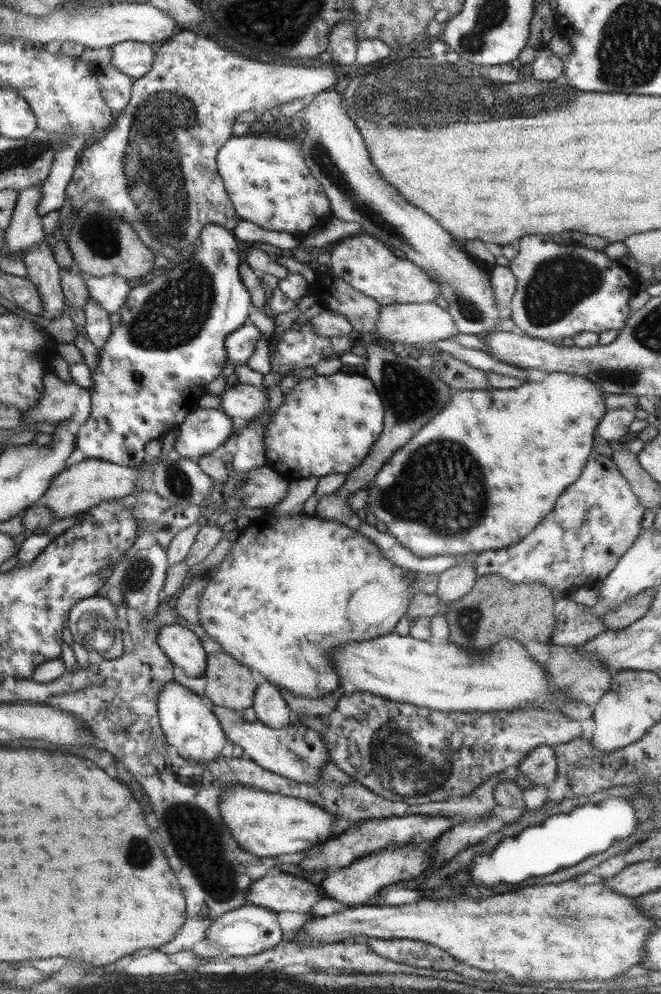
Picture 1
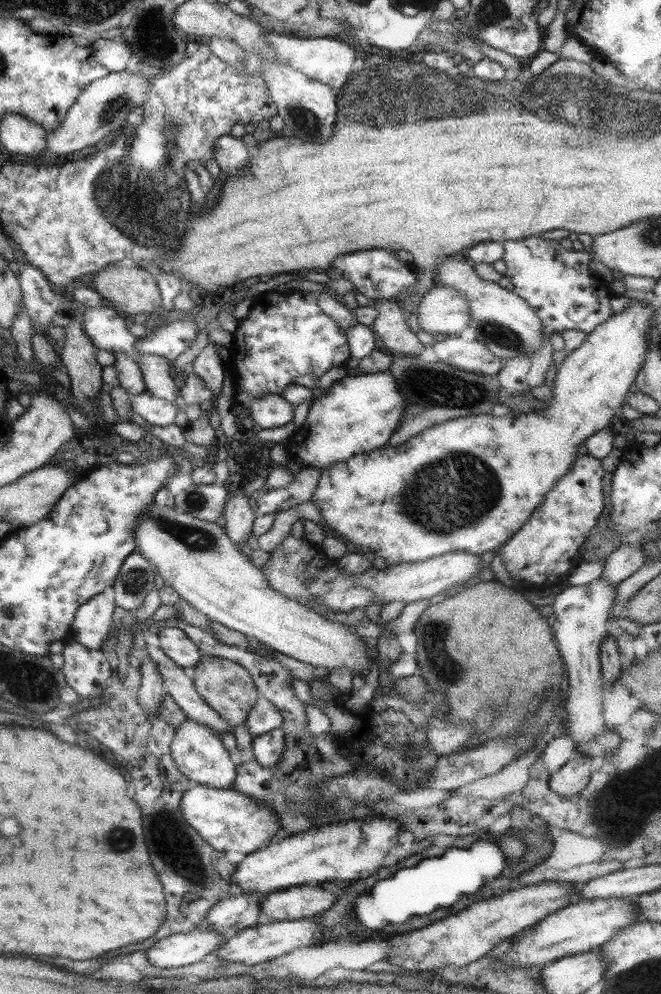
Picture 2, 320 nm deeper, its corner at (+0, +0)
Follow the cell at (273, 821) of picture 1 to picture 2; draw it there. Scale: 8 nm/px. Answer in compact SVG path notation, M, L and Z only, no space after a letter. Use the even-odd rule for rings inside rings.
M191 783L182 792L179 810L183 820L217 852L233 850L246 855L257 849L267 836L277 832L278 820L268 806L259 806L252 798L232 788L209 788Z

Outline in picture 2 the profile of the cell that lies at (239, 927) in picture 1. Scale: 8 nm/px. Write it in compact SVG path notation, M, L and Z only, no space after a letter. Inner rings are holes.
M205 923L191 928L185 933L173 933L144 950L146 962L152 968L179 968L193 962L209 959L212 950L223 942L220 936L208 930Z

